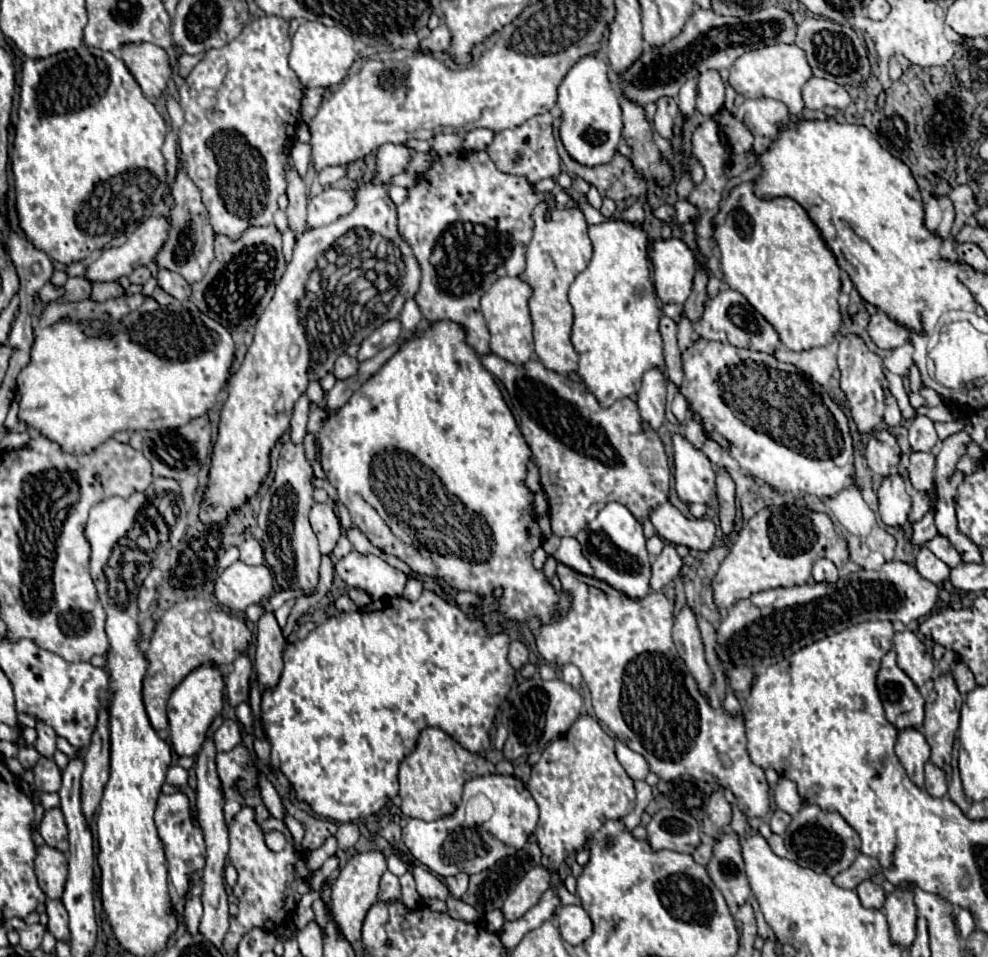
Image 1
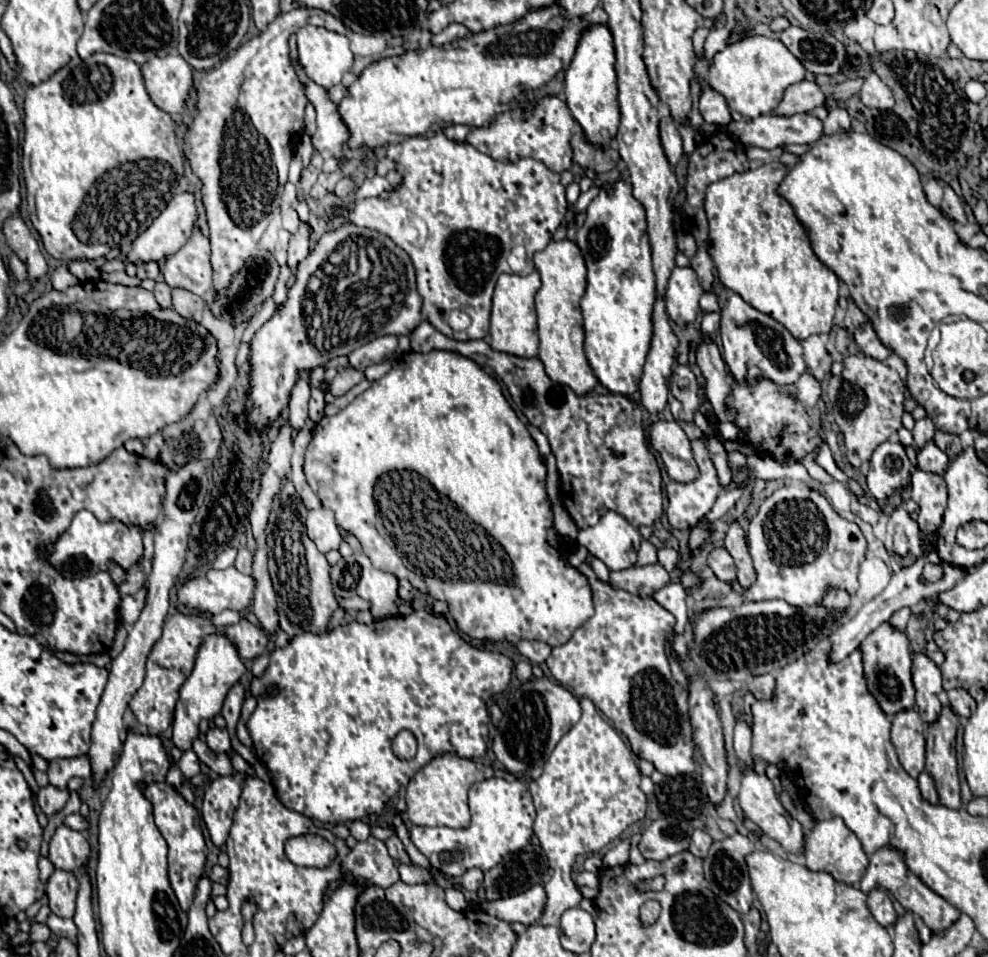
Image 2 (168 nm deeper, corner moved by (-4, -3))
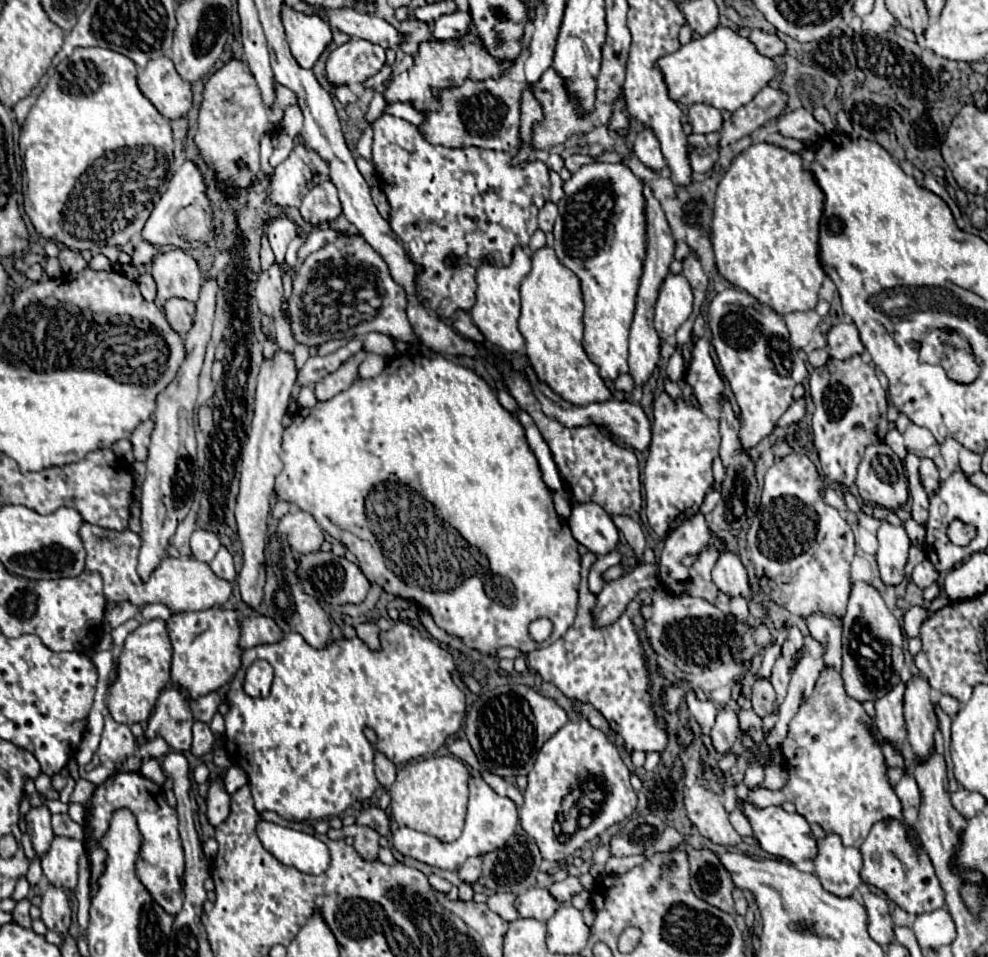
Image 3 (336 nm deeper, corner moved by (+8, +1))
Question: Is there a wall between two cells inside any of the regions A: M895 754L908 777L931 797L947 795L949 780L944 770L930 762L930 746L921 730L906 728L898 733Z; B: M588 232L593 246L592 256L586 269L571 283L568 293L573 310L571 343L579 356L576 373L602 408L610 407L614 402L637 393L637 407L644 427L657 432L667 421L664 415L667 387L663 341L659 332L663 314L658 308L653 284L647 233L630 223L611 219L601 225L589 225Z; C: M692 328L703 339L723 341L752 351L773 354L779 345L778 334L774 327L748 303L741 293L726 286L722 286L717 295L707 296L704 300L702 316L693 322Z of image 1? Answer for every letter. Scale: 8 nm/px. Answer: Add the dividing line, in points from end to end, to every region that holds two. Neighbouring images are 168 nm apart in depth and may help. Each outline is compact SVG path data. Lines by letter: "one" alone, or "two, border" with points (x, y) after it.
A: two, border (928, 761), (924, 764), (925, 787)
B: two, border (664, 372), (658, 368), (648, 370), (641, 377), (641, 384), (637, 392)
C: one

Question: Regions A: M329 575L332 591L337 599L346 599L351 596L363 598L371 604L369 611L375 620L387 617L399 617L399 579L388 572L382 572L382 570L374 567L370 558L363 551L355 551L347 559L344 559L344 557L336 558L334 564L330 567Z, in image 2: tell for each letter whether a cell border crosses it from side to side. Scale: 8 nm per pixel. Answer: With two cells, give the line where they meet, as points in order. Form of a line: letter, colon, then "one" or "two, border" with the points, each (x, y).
A: one

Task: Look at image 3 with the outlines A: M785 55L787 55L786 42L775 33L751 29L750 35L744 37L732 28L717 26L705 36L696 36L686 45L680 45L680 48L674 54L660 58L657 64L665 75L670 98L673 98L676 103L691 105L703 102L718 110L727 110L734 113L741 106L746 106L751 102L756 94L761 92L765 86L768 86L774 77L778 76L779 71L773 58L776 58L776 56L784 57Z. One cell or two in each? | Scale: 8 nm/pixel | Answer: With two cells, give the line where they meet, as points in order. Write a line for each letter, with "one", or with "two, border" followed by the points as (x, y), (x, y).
A: two, border (746, 37), (761, 53), (772, 58)

